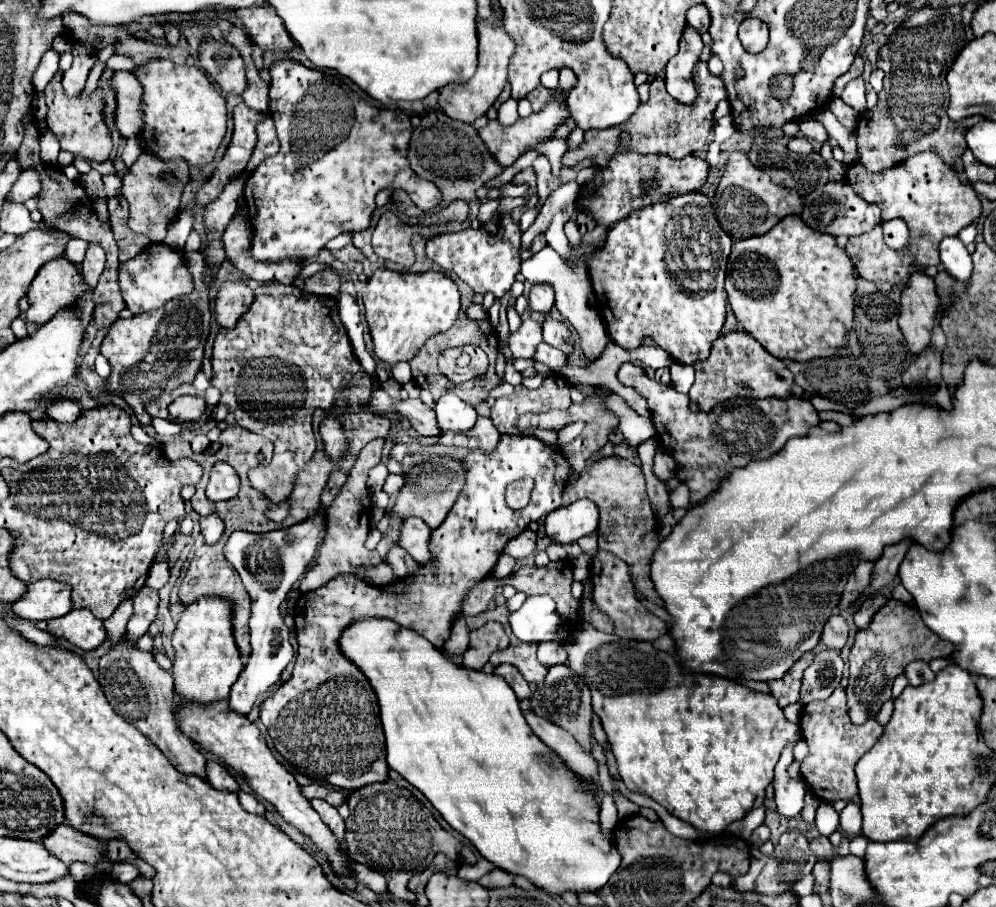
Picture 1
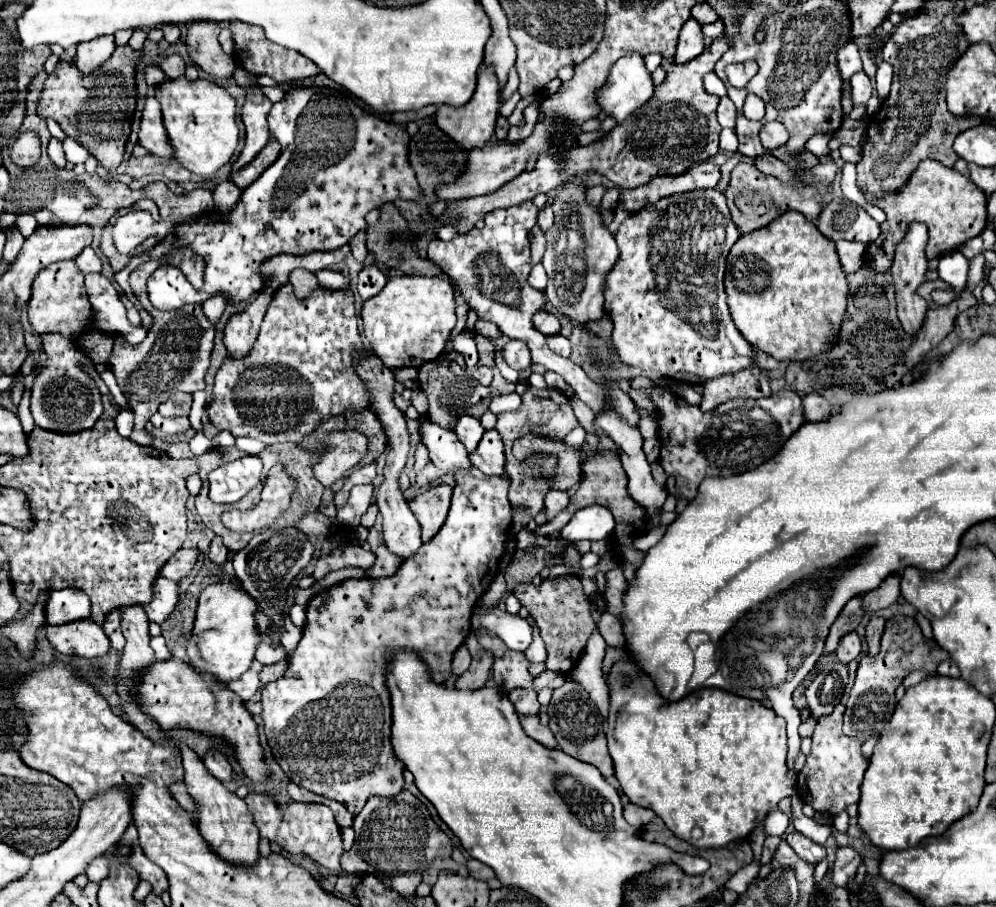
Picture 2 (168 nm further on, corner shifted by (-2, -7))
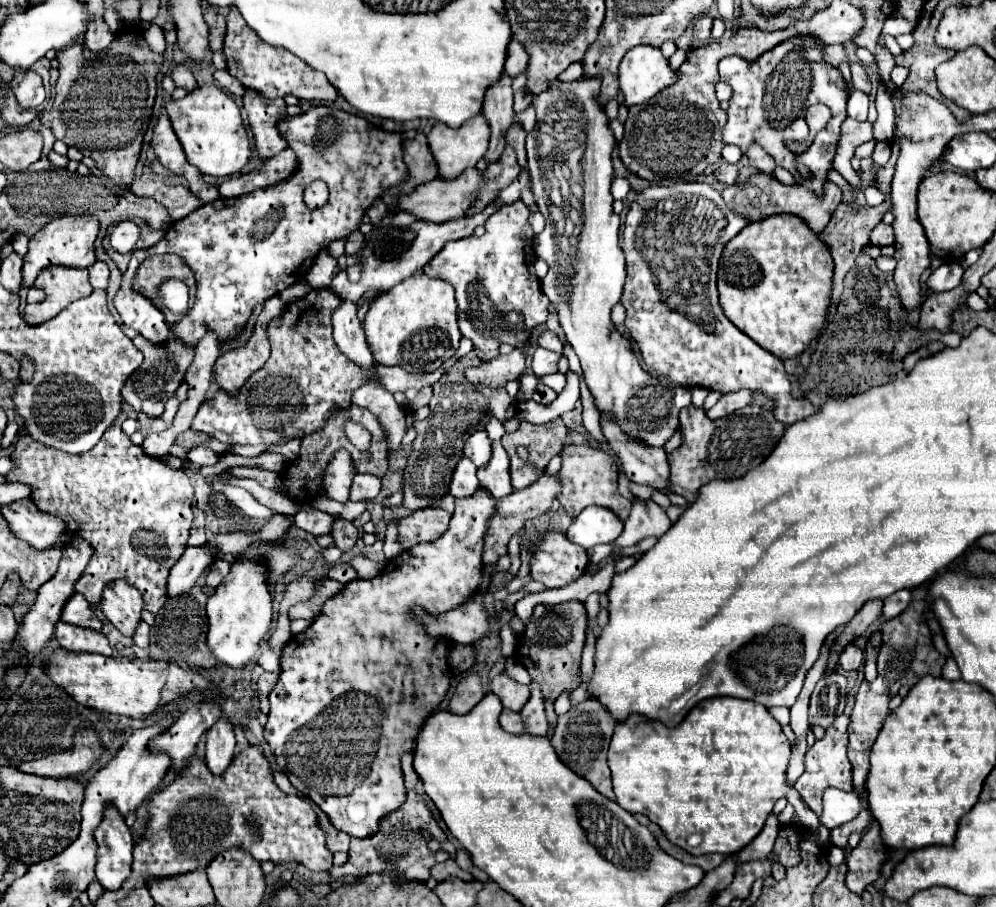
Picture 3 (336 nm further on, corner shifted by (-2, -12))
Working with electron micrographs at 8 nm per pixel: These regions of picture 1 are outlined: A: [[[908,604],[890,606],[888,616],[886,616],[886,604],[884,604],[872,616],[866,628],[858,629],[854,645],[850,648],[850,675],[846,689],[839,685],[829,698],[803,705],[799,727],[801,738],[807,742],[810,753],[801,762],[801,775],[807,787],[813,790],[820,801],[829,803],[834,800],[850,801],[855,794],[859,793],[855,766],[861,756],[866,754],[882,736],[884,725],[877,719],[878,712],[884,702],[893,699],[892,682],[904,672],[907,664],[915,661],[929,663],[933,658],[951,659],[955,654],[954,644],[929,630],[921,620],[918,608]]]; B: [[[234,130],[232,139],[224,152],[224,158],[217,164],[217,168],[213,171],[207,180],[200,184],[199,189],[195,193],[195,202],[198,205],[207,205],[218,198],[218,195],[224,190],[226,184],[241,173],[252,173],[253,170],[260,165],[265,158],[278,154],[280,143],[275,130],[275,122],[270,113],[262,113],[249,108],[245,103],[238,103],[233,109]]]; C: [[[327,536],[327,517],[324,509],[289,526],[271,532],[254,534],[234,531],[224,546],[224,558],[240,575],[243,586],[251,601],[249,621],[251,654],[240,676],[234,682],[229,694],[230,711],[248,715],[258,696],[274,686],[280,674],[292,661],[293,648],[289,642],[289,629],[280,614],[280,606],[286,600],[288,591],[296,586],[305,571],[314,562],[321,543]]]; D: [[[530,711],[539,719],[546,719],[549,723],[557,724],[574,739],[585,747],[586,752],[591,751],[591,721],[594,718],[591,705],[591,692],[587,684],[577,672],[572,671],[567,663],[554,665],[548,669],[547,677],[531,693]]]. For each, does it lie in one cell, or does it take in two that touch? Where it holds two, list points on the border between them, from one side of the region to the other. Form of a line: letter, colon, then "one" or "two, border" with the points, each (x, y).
A: two, border (845, 689), (846, 711), (852, 722), (859, 724), (866, 718), (876, 717)
B: two, border (264, 114), (255, 126), (256, 143), (245, 166), (245, 172)
C: one
D: one

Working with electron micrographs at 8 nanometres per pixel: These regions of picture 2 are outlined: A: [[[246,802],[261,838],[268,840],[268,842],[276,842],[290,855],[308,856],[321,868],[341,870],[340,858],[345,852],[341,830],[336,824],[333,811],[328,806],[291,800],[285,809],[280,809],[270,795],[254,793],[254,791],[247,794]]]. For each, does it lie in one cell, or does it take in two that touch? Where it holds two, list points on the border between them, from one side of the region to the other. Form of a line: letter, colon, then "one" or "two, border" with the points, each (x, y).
A: one

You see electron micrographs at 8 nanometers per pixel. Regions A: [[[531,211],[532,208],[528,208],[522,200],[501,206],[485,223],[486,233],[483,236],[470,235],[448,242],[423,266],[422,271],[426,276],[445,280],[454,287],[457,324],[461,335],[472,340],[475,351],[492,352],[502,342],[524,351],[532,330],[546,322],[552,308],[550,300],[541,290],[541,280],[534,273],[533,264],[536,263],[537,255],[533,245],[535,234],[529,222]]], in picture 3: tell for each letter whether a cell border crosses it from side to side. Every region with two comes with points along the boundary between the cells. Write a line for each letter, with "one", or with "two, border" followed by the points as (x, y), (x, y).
A: one

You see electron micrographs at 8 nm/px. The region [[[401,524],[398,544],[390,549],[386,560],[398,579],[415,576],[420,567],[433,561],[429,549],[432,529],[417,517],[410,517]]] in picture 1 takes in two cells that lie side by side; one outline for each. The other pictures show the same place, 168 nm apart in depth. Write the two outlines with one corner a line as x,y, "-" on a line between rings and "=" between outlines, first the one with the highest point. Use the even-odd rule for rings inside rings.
410,517
401,523
401,535
398,545
410,554
411,558
421,567
433,561
429,549
429,541
432,529
427,526
424,520
417,517
=
398,544
390,549
386,562
394,569
398,579
415,576
417,570
421,567
421,565
414,561
410,554
408,554
406,550
403,550

